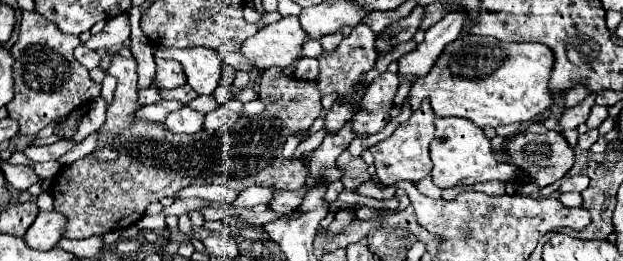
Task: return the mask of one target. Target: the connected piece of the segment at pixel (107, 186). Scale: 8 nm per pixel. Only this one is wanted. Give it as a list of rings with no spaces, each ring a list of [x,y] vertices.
[[[110,53],[112,65],[108,69],[110,75],[118,79],[114,99],[108,105],[106,121],[98,129],[98,147],[118,147],[118,159],[114,161],[100,161],[92,153],[70,163],[62,165],[50,185],[50,193],[54,197],[54,211],[66,217],[66,229],[62,237],[66,239],[88,239],[94,235],[102,235],[108,231],[122,231],[132,227],[146,211],[146,207],[162,197],[174,197],[180,189],[188,185],[226,185],[234,189],[246,189],[250,185],[260,185],[268,189],[288,189],[294,191],[302,187],[306,181],[306,165],[294,157],[282,155],[282,145],[286,137],[298,135],[302,139],[308,137],[308,129],[314,119],[322,113],[322,103],[318,95],[318,87],[314,83],[298,83],[294,77],[284,77],[280,69],[272,67],[262,73],[258,95],[264,101],[266,109],[252,117],[240,117],[232,127],[218,129],[218,131],[198,131],[194,135],[176,135],[166,131],[164,123],[146,123],[142,119],[134,119],[134,113],[142,107],[138,103],[138,75],[136,75],[136,59],[134,57],[120,57]]]

